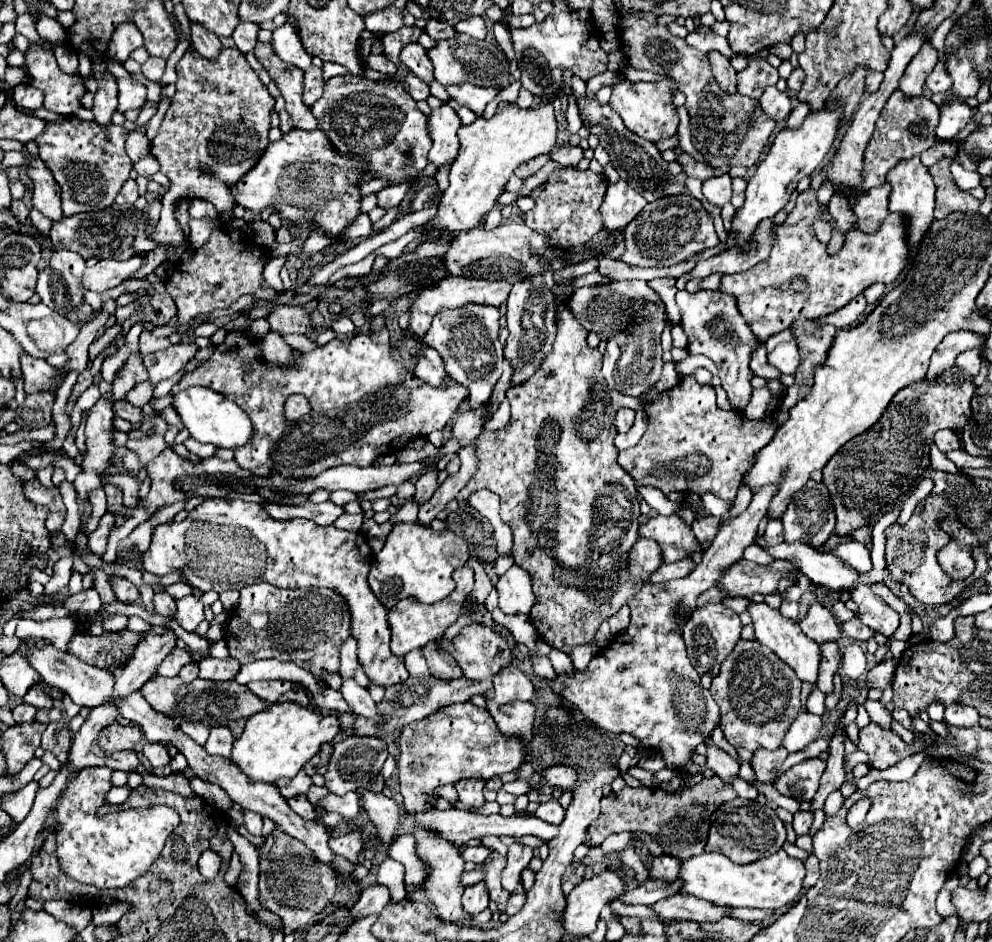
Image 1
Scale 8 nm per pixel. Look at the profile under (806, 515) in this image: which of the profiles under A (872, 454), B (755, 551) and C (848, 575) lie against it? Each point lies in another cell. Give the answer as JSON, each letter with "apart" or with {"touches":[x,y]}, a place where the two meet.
{"A":{"touches":[832,504]},"B":"apart","C":{"touches":[802,542]}}

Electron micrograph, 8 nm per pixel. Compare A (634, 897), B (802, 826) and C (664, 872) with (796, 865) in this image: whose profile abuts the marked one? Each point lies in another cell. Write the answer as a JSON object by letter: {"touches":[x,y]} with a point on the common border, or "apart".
{"A":{"touches":[679,885]},"B":"apart","C":{"touches":[678,870]}}

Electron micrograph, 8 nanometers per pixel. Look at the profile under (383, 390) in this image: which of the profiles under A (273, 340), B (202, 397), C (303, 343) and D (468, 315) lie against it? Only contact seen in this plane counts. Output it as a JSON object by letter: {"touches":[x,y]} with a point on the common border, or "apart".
{"A":{"touches":[262,351]},"B":{"touches":[230,400]},"C":{"touches":[310,350]},"D":{"touches":[463,385]}}

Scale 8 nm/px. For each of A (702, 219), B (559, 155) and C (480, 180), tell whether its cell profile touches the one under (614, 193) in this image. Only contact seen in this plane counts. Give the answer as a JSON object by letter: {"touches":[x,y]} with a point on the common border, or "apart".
{"A":{"touches":[635,217]},"B":"apart","C":"apart"}

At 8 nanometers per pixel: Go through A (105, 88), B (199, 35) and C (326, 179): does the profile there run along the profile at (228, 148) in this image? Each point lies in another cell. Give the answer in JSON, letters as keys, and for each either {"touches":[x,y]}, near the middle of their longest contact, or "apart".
{"A":"apart","B":{"touches":[206,57]},"C":{"touches":[245,174]}}

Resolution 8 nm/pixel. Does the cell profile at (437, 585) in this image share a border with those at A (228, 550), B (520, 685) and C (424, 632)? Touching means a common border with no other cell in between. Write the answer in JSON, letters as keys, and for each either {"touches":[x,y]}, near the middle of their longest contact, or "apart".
{"A":{"touches":[371,588]},"B":"apart","C":{"touches":[435,602]}}

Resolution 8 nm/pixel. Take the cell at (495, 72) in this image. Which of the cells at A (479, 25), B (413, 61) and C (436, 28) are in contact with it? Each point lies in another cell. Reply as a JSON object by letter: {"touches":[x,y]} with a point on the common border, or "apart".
{"A":{"touches":[471,36]},"B":{"touches":[432,64]},"C":{"touches":[447,38]}}

